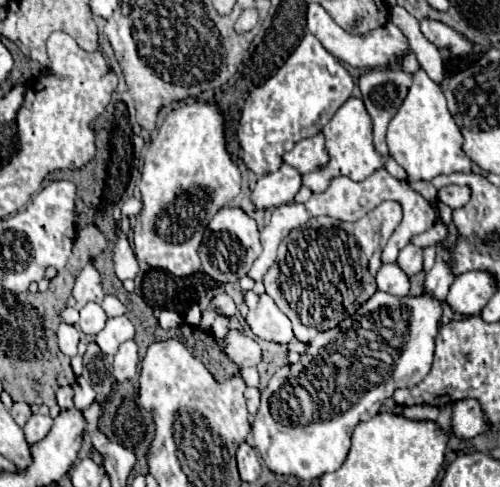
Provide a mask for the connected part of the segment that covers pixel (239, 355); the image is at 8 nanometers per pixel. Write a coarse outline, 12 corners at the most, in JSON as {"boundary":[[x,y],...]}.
{"boundary":[[228,330],[224,352],[238,366],[258,366],[258,342]]}

